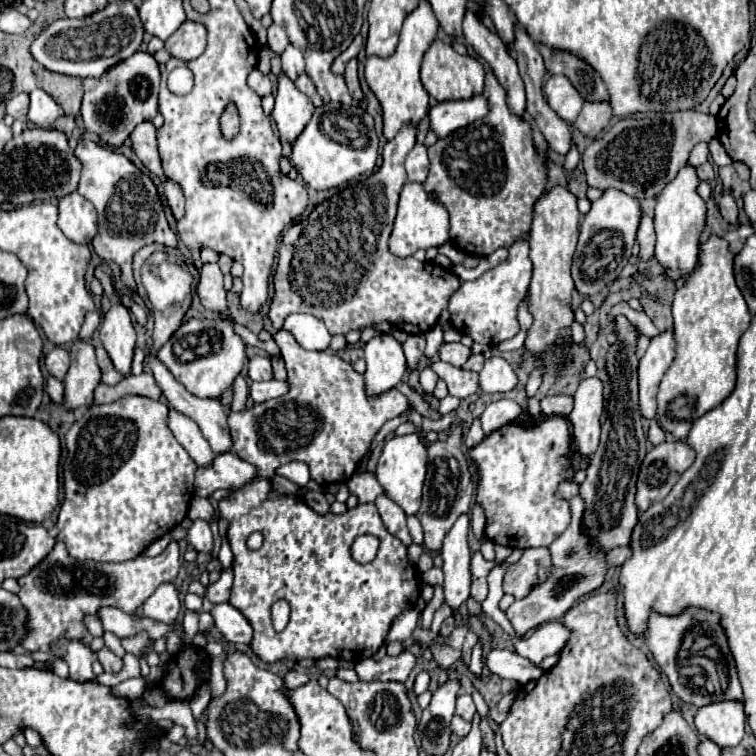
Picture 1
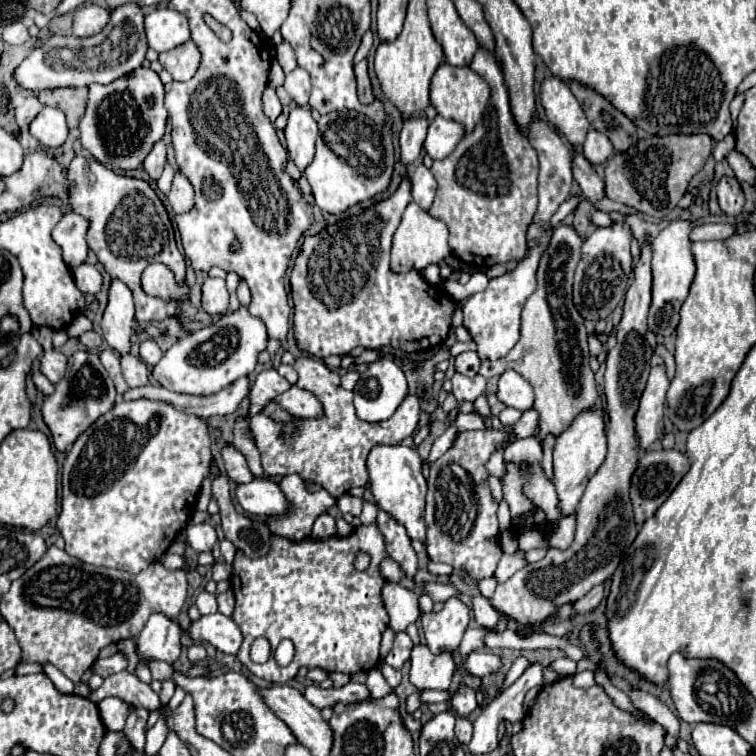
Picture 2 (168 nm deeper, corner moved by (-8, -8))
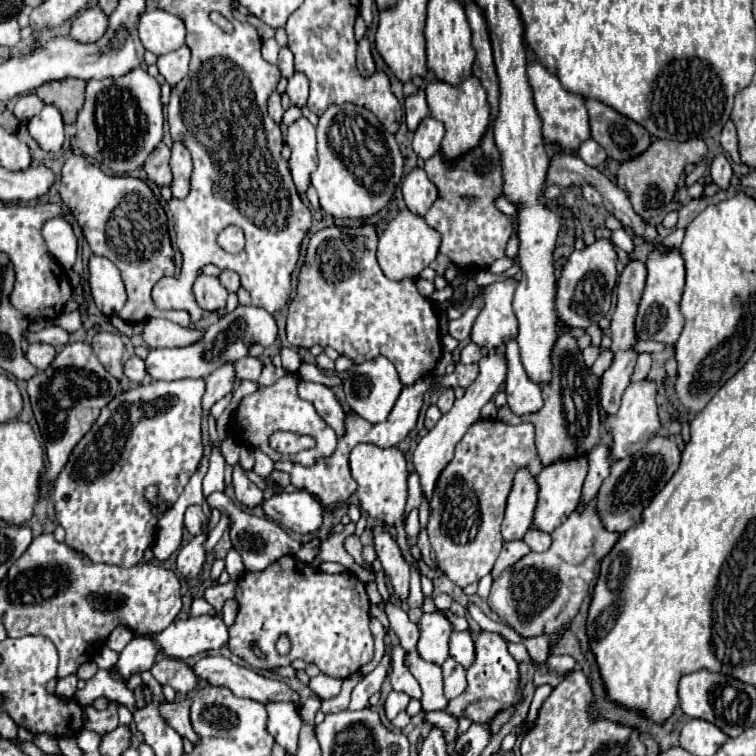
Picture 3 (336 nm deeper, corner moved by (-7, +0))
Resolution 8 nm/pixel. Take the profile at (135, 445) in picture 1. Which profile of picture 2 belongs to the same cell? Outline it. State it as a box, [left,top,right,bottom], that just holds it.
[56,401,210,573]

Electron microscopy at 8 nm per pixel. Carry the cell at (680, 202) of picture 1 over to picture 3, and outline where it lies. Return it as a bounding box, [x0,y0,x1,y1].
[635,247,685,343]

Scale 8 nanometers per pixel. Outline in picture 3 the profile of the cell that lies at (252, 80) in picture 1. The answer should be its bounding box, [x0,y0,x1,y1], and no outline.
[269,91,283,123]

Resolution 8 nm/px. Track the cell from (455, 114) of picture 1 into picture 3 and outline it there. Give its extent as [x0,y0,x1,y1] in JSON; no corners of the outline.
[413,117,445,159]

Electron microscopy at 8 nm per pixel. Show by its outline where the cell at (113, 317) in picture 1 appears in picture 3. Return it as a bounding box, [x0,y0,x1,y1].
[89,255,127,315]

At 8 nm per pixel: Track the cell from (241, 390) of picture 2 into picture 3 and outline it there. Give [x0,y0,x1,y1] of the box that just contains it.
[235,357,263,381]

